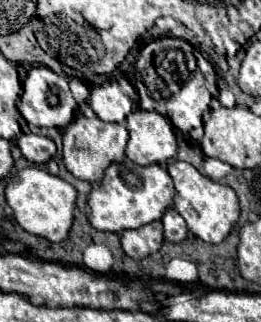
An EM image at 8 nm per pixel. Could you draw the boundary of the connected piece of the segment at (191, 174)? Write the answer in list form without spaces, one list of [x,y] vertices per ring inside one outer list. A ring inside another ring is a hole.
[[[184,161],[170,163],[168,173],[174,179],[174,187],[176,187],[174,209],[184,217],[188,229],[206,243],[222,243],[228,237],[228,233],[232,231],[232,227],[240,215],[238,197],[236,197],[234,189],[230,185],[204,177],[198,169],[194,169],[190,163],[184,163]]]

